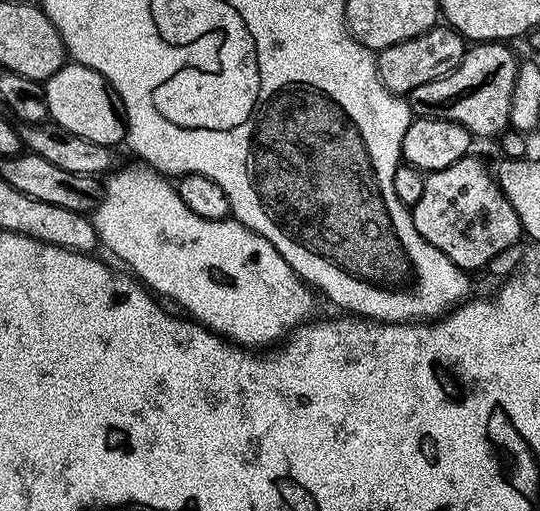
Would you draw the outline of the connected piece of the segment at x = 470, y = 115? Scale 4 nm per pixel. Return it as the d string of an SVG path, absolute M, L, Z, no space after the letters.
M478 42L467 47L464 58L454 71L408 93L408 103L415 117L431 116L451 120L464 126L471 137L494 136L507 131L510 122L512 90L518 73L519 57L514 57L513 47L502 42Z

